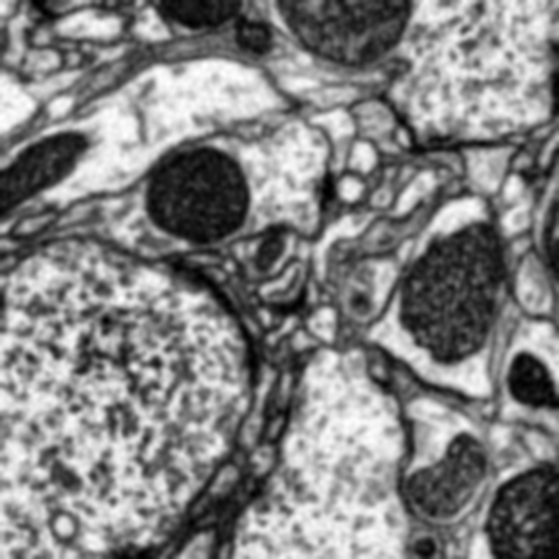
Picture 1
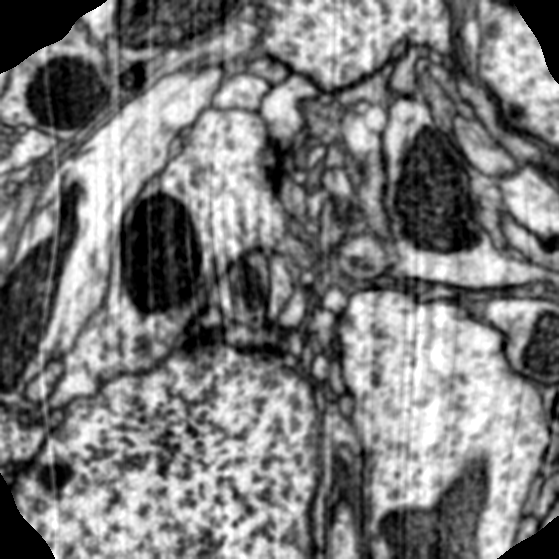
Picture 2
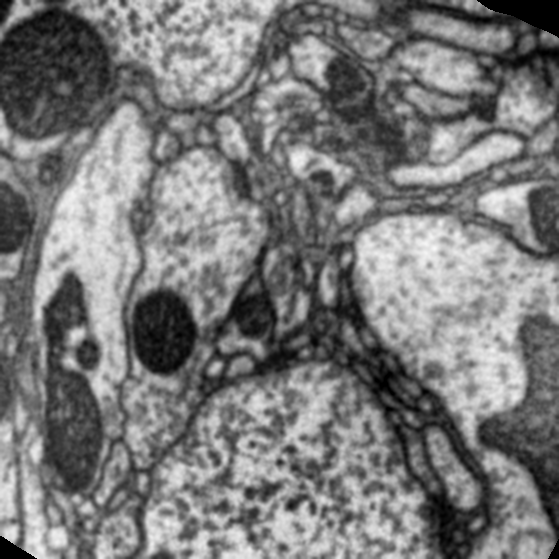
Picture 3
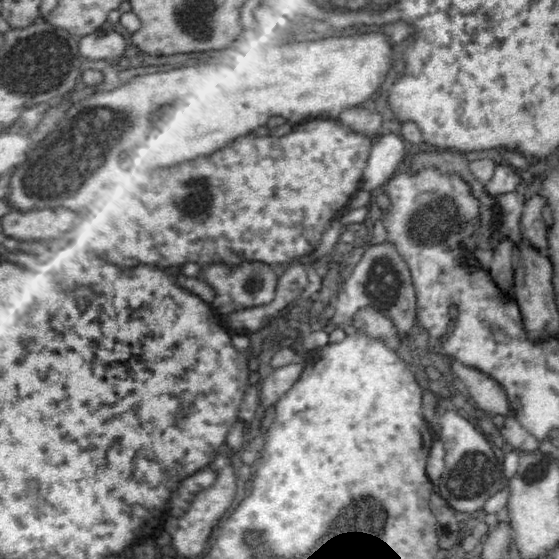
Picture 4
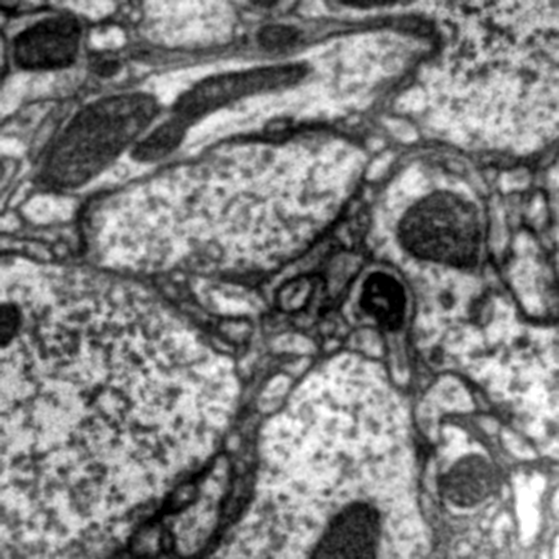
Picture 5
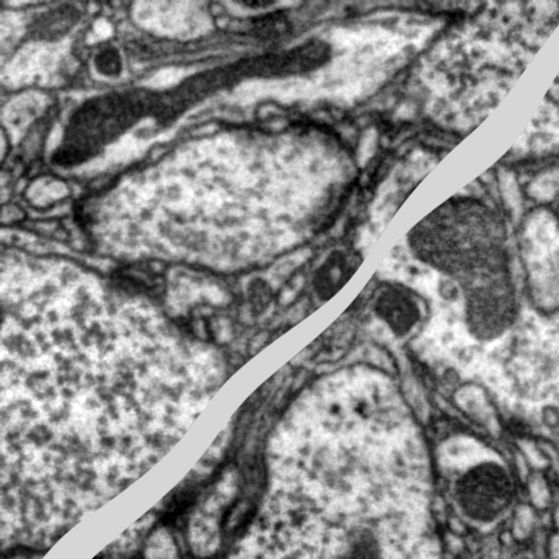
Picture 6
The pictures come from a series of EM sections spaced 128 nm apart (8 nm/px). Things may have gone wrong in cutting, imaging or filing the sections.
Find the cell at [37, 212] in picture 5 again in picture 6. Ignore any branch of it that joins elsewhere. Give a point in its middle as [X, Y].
[46, 190]

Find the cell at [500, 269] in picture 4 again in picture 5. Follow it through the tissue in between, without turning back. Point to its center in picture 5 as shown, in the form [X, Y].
[500, 234]

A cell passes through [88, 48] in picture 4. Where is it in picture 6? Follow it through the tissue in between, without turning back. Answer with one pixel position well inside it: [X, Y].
[102, 30]

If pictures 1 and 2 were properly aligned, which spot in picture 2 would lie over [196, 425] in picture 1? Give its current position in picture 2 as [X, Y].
[285, 449]

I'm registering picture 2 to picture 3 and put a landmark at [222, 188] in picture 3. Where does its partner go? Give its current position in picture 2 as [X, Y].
[260, 164]

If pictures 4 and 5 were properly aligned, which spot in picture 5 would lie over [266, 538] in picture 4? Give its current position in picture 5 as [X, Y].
[261, 544]

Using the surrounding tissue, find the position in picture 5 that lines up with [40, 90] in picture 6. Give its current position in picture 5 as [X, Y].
[47, 96]

